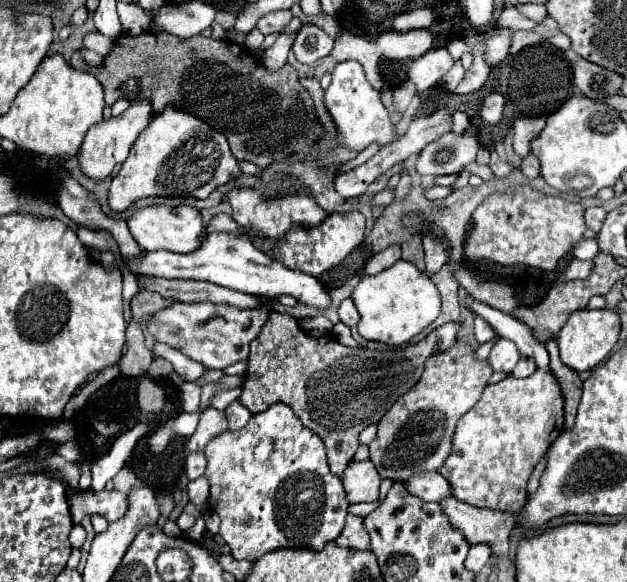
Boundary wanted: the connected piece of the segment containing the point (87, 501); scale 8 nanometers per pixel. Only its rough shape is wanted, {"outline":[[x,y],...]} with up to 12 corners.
{"outline":[[58,471],[34,473],[58,479],[73,524],[86,515],[114,522],[126,513],[118,491],[74,489]]}

